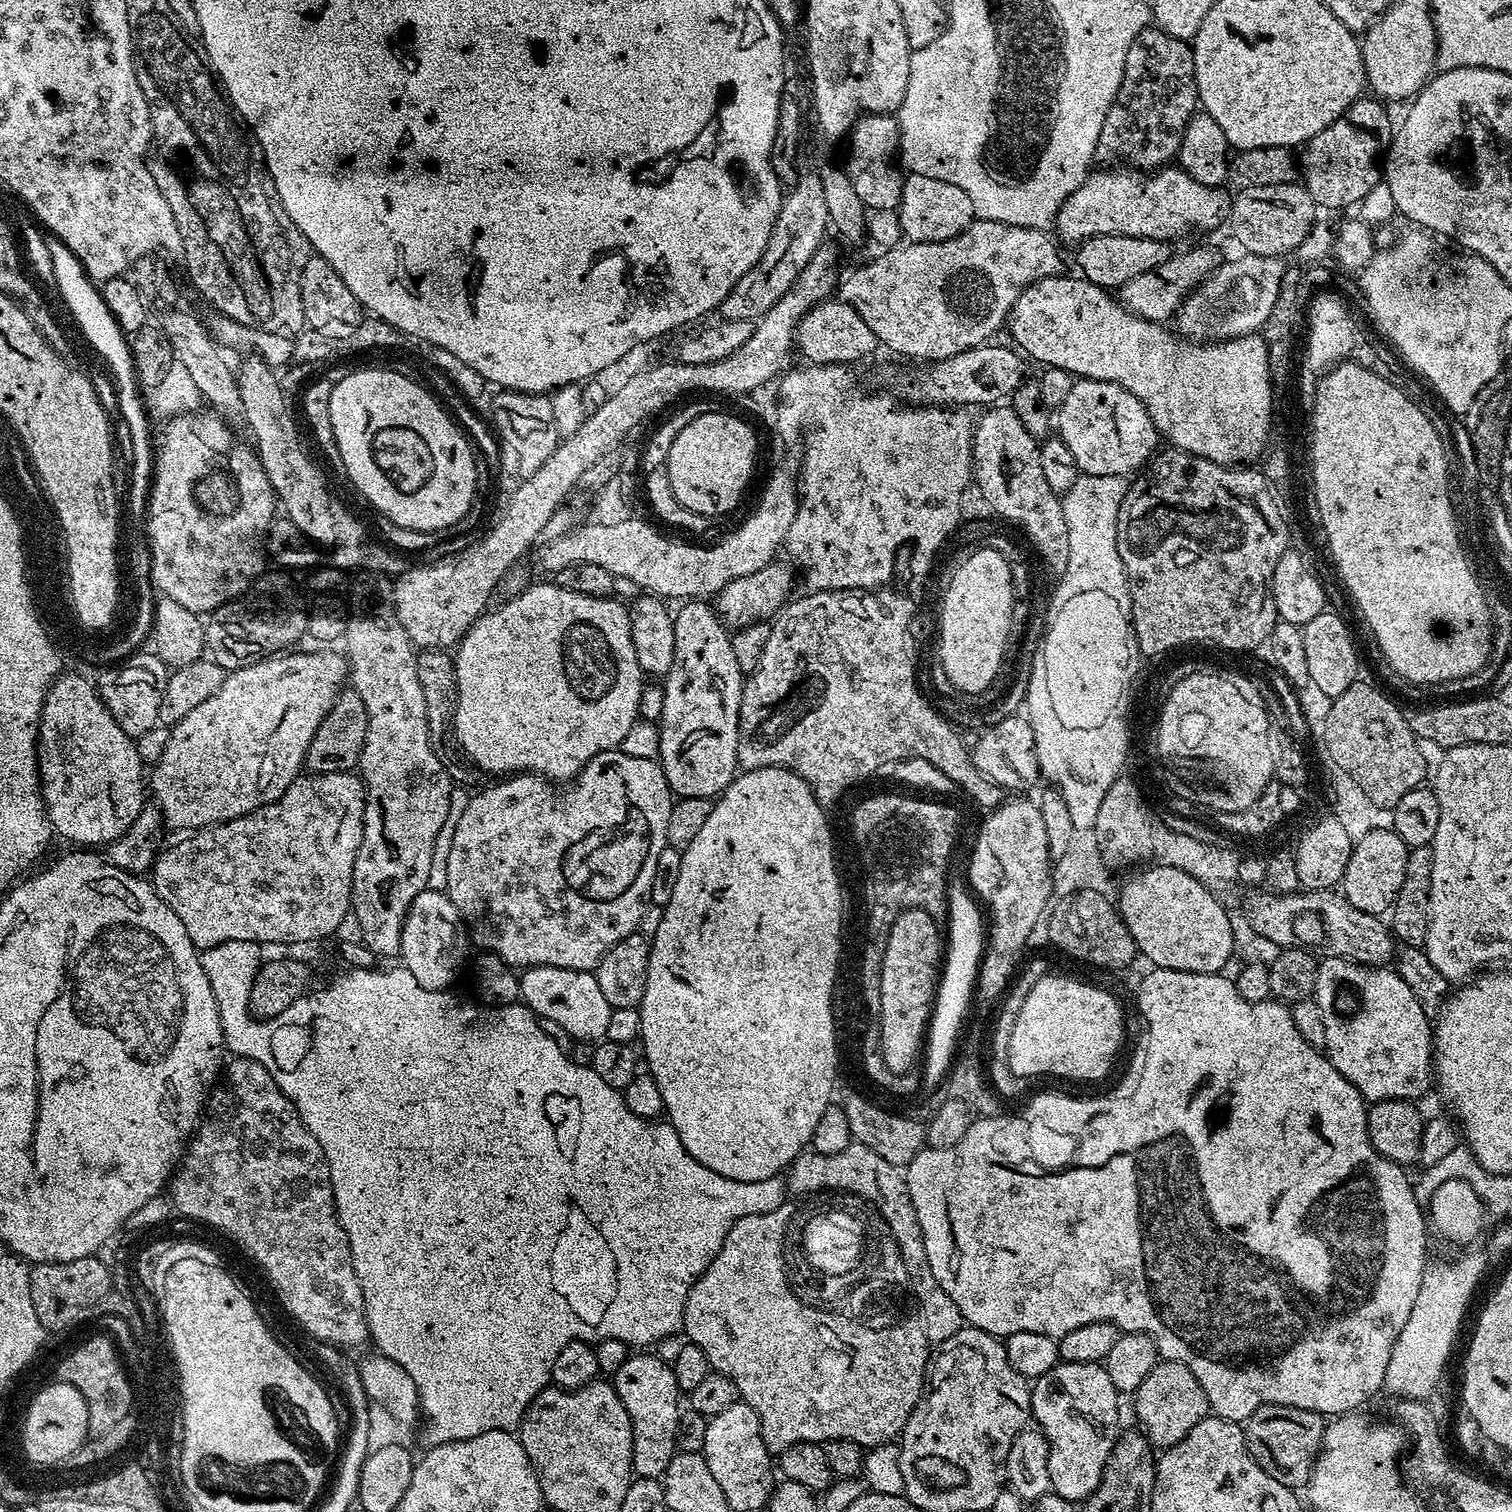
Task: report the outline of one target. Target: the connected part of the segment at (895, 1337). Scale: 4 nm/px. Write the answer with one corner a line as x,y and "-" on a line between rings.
791,1202
781,1204
778,1210
770,1214
750,1214
742,1217
726,1234
722,1250
718,1250
718,1254
706,1266
704,1273
692,1283
684,1307
683,1335
694,1346
698,1346
702,1354
706,1354
711,1371
721,1372
723,1376
730,1378
730,1382
734,1382
737,1397
750,1405
754,1414
758,1414
762,1442
766,1442
769,1452
773,1454
785,1452
798,1442
824,1444
830,1440
849,1440
865,1450
877,1448
880,1444
893,1443
903,1432
914,1406
920,1400
921,1392
926,1387
930,1345
920,1326
898,1326
890,1330
870,1330
864,1324
846,1326
838,1318
823,1316
820,1312
808,1312
808,1308
800,1308
800,1304
792,1300
788,1288
784,1288
784,1272
780,1272
780,1252
800,1252
800,1248
812,1248
812,1252
816,1252
816,1248
824,1248
824,1244
816,1244
816,1240
820,1240
820,1236
812,1236
812,1228
808,1228
808,1236
804,1236
804,1216
794,1214

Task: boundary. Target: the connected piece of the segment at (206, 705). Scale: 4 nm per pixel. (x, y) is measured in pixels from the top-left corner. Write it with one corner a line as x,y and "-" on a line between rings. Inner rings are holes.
296,651
249,662
244,668
229,671
218,694
190,710
182,722
171,725
172,733
170,742
166,742
166,751
150,772
150,792
156,795
155,803
167,827
169,824
172,828
199,830
242,818
282,798
286,789
301,775
310,738
314,738
314,730
322,726
322,718
326,718
330,706
334,706
345,687
350,665
339,651

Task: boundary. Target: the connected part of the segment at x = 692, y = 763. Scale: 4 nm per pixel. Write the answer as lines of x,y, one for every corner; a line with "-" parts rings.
692,598
679,605
674,612
674,662
668,675
663,677
662,714
658,721
660,755
658,763
664,769
666,782
677,797
719,797
736,779
738,765
738,730
740,729
740,703
744,693
745,673
734,658
732,637
715,607
700,598

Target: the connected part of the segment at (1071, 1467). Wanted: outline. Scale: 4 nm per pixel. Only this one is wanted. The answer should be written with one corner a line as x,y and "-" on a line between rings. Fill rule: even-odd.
1059,1362
1048,1373
1034,1380
1031,1419
1043,1432
1048,1443
1051,1491
1055,1495
1073,1502
1083,1502
1098,1486
1102,1478
1102,1470
1106,1466
1106,1458
1110,1458
1112,1447
1116,1444
1117,1435
1122,1428
1120,1400
1122,1400
1121,1393
1116,1391
1114,1382
1110,1382
1110,1374
1106,1374
1103,1363
1066,1364

